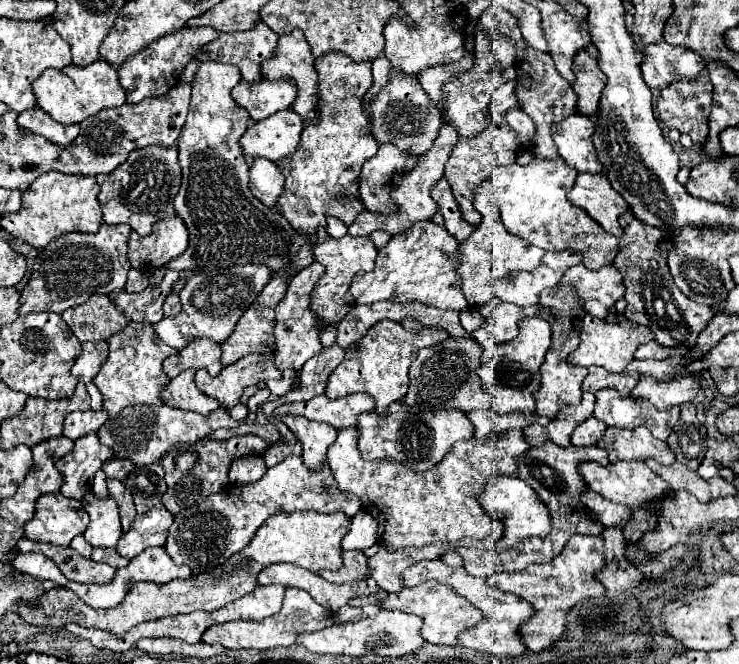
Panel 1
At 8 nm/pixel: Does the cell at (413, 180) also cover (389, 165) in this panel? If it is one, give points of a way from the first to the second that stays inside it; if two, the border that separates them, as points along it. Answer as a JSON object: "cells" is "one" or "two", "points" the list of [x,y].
{"cells":"two","points":[[392,200],[392,189],[395,189],[395,186],[402,180],[402,177],[408,171],[411,171],[412,167],[416,166],[419,156]]}

